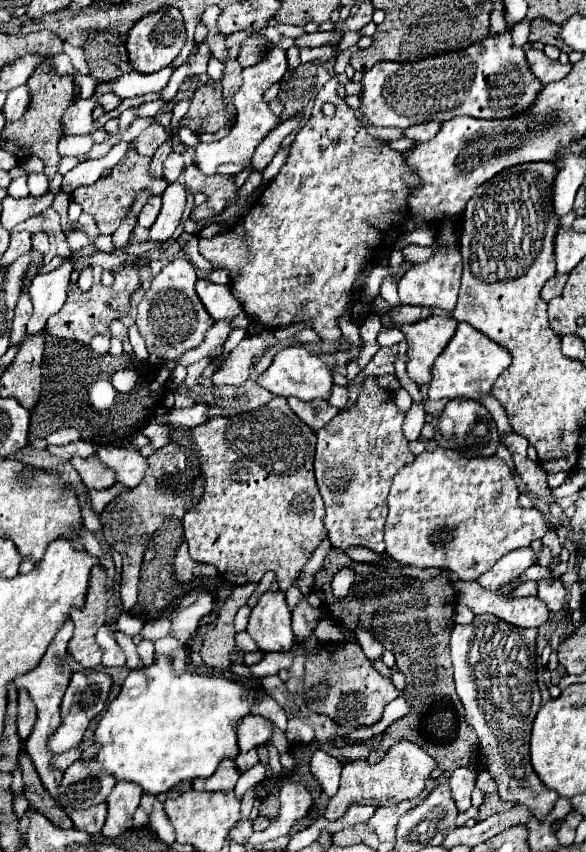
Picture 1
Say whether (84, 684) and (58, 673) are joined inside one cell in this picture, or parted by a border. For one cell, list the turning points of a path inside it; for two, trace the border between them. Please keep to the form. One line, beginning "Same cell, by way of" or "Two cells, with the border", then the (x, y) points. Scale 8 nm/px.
Two cells, with the border (54, 755), (54, 753), (48, 752), (47, 741), (60, 725), (61, 701), (71, 680), (72, 673)

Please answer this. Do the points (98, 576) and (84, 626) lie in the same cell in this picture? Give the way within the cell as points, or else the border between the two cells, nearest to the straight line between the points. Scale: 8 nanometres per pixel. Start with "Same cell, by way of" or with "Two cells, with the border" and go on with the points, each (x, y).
Same cell, by way of (101, 601)

